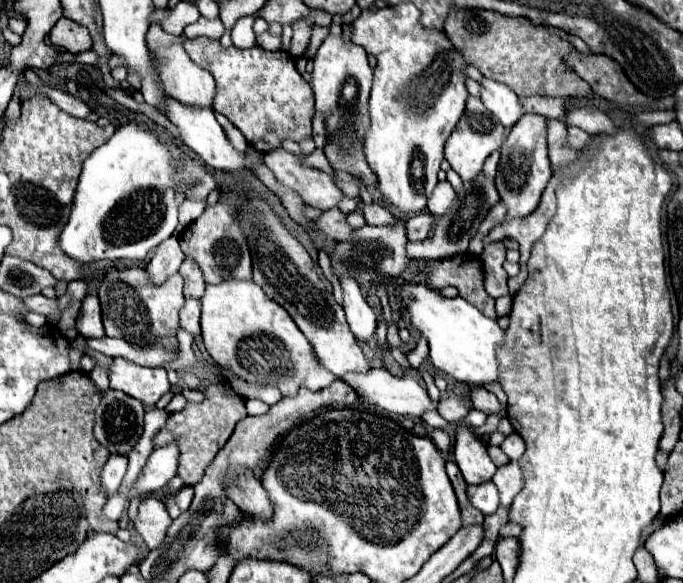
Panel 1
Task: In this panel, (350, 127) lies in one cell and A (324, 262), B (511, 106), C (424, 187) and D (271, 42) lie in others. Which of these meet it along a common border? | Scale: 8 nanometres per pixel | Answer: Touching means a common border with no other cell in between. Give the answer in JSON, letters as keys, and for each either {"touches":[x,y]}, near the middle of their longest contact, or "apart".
{"A":"apart","B":"apart","C":{"touches":[367,130]},"D":"apart"}

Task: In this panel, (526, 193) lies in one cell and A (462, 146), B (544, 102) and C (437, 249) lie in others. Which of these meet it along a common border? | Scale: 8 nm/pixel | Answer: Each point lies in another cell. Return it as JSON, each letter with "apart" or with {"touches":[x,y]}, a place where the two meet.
{"A":{"touches":[504,140]},"B":{"touches":[538,113]},"C":{"touches":[496,190]}}

